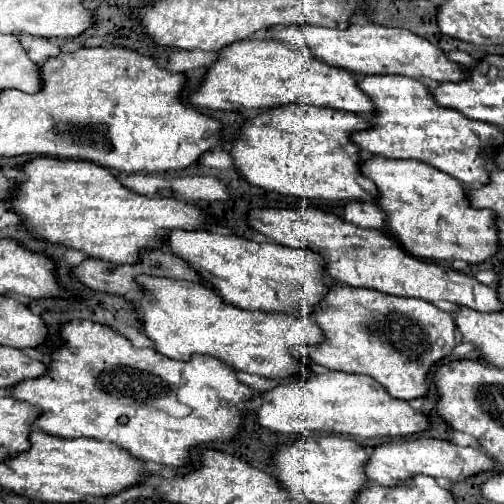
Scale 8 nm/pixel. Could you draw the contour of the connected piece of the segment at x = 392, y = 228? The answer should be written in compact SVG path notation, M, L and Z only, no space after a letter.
M370 156L364 160L362 174L374 180L378 186L378 206L388 216L388 234L392 234L412 256L436 262L464 260L468 264L480 264L498 252L498 226L492 210L478 210L468 202L466 188L452 176L418 160L388 160L382 156Z

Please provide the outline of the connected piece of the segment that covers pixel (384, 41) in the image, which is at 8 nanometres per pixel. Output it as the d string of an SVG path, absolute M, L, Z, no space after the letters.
M350 24L348 30L328 30L316 26L276 26L270 28L274 40L300 48L302 42L318 56L322 62L340 66L360 76L372 74L400 74L410 78L428 78L434 82L462 82L466 80L466 70L452 62L440 48L430 44L426 38L420 38L408 30L372 26L372 24Z

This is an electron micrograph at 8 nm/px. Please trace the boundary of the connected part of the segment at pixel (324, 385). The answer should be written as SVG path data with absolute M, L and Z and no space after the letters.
M328 372L312 374L302 382L288 382L276 386L262 396L262 408L256 410L260 426L282 434L344 434L358 438L408 438L430 428L430 420L420 410L414 410L408 402L392 398L384 386L376 380L346 374Z

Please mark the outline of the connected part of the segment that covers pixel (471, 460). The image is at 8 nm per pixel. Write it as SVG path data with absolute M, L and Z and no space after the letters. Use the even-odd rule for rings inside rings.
M436 438L394 440L388 444L382 444L374 448L372 458L366 464L368 478L380 486L398 486L400 482L410 480L418 474L426 474L432 478L446 478L450 482L462 482L466 478L492 472L492 470L494 470L494 460L486 456L486 452L474 450L474 448L460 448L452 442L436 440ZM460 454L462 454L462 460L460 460Z

